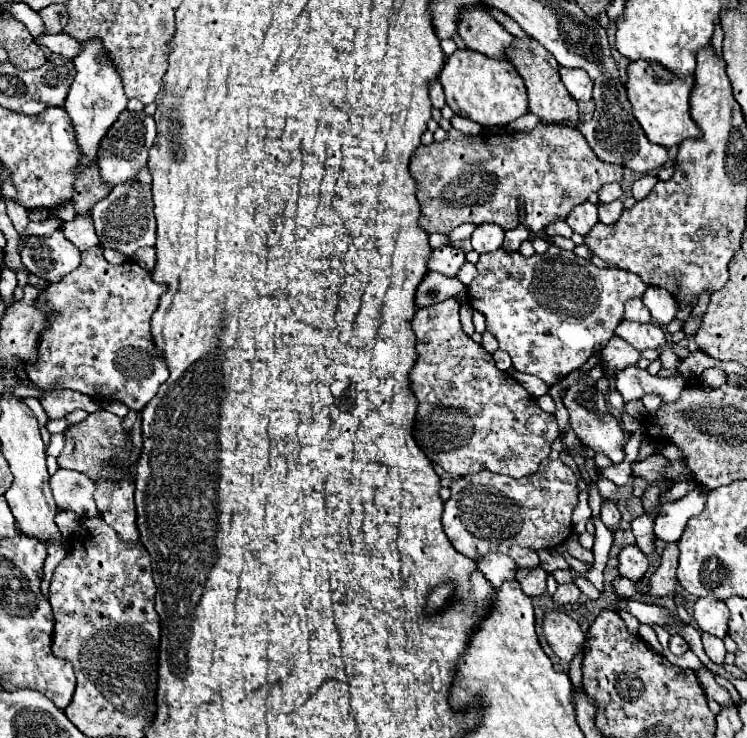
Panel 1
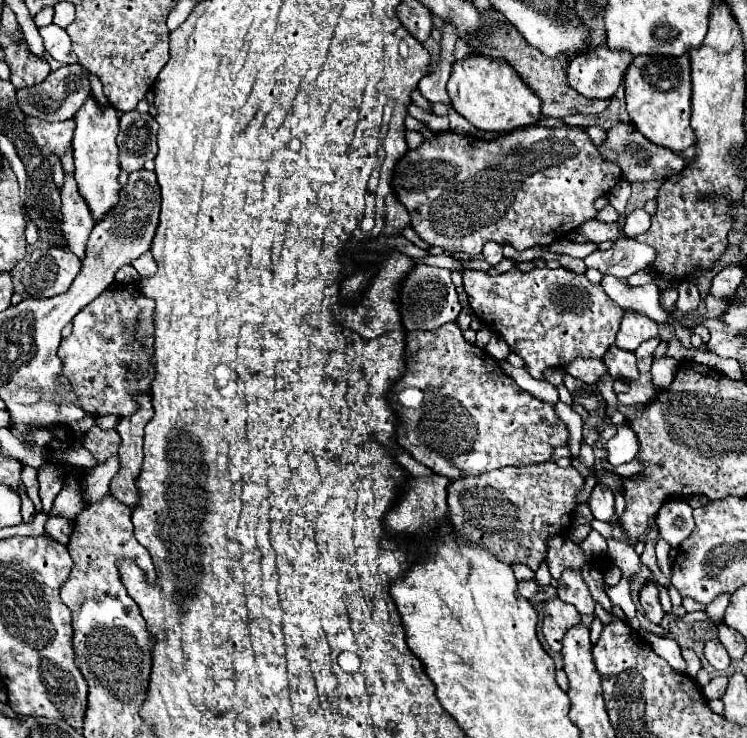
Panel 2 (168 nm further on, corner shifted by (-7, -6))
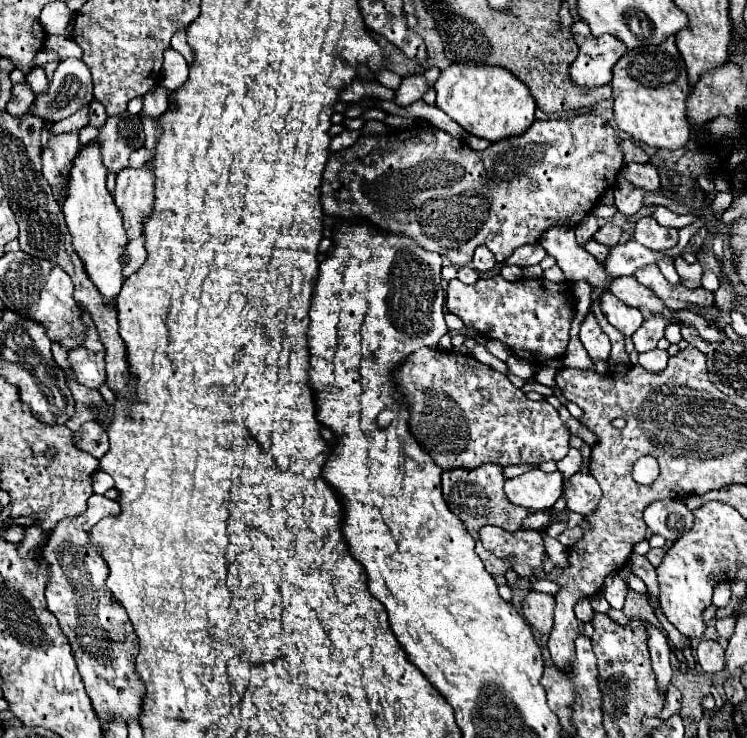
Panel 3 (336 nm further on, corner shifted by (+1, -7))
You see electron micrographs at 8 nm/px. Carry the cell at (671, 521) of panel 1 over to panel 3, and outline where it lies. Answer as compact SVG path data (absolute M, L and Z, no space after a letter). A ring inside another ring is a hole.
M657 500L645 508L645 522L653 534L675 542L693 526L693 514L683 500Z

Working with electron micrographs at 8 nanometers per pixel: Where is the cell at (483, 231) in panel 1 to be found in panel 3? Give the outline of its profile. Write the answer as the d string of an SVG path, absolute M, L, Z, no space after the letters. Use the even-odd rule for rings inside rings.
M479 246L475 250L475 256L473 256L473 268L479 270L479 272L489 272L491 268L495 268L497 260L495 256L491 254L491 250L487 250L487 246Z

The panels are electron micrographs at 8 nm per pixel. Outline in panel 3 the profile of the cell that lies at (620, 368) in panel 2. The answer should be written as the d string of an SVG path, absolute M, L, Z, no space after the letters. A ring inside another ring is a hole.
M591 312L587 314L587 318L581 324L579 338L581 338L585 350L589 352L591 360L603 360L603 362L609 360L609 356L611 356L609 336L599 328L599 324Z

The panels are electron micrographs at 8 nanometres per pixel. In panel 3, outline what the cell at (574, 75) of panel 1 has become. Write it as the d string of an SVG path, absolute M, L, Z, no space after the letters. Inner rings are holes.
M577 20L573 34L579 44L579 56L569 66L571 80L581 88L595 88L609 84L613 78L613 66L627 52L623 42L615 36L591 36L587 22Z

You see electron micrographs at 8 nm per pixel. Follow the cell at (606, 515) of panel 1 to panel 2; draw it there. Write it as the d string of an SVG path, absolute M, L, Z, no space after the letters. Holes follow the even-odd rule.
M595 485L595 489L591 491L589 509L595 519L609 521L613 517L613 493L603 485Z

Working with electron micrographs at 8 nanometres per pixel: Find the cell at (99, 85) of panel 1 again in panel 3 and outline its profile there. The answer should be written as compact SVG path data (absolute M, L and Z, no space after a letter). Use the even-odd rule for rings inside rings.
M91 140L89 144L81 146L75 158L69 174L69 196L63 204L63 214L73 236L73 246L83 260L91 282L95 282L105 302L113 300L125 280L121 274L121 256L125 254L127 234L123 228L121 212L117 210L113 196L107 190L107 168L101 162L99 140Z

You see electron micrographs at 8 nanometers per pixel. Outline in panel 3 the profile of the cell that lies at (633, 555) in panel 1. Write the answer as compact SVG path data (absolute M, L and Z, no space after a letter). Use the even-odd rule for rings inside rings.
M643 622L647 626L647 646L649 646L649 652L651 652L651 662L653 662L653 670L655 670L655 676L657 676L657 684L659 684L659 690L667 692L667 686L671 682L671 666L669 666L669 644L667 644L667 636L657 628L653 626L651 622Z

